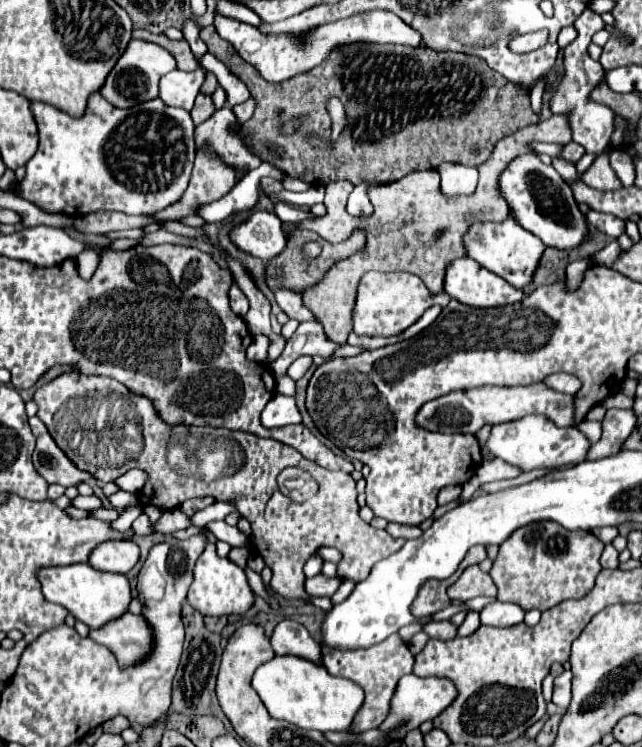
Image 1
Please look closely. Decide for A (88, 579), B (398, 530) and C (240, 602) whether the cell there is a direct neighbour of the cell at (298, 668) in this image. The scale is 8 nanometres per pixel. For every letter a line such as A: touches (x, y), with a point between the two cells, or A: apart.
A: apart
B: apart
C: apart

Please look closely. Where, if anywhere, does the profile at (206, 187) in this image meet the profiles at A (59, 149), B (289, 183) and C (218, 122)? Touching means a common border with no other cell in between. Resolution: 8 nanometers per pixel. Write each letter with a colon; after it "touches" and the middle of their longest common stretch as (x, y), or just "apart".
A: touches (188, 184)
B: apart
C: touches (222, 160)

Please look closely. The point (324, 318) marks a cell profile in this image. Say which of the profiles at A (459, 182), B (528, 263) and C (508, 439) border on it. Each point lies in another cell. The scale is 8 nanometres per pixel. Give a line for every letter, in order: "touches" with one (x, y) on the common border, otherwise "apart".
A: touches (457, 194)
B: touches (471, 224)
C: apart

